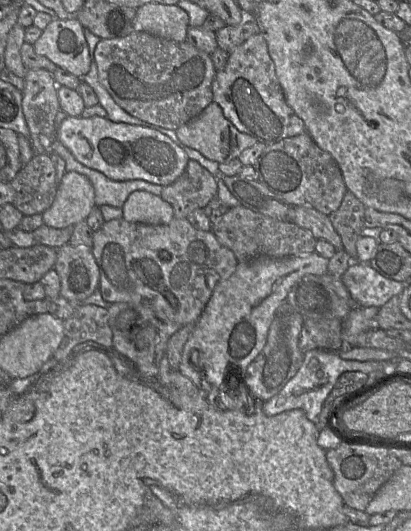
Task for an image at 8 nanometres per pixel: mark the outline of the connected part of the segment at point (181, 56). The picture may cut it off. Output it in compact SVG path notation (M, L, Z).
M133 31L131 34L125 37L101 39L95 48L95 62L98 69L99 81L108 91L114 101L131 116L149 122L150 124L176 131L180 126L198 116L204 110L204 108L206 108L213 101L212 81L216 74L216 69L213 65L211 55L197 49L188 41L176 42L158 37L148 32Z

